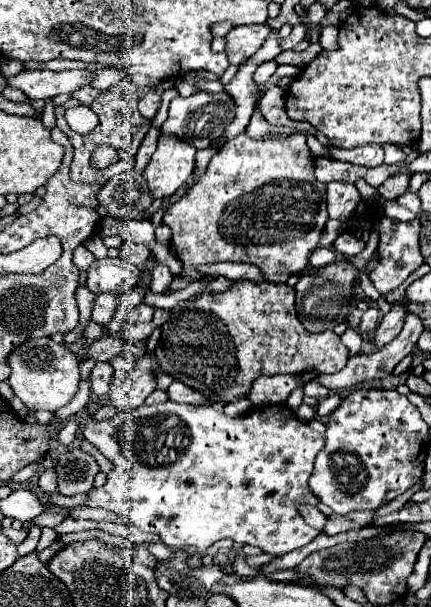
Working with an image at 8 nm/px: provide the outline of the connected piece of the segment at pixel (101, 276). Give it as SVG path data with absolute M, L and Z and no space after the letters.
M117 257L117 259L97 259L87 269L87 289L91 293L115 293L123 295L131 291L139 281L139 269L131 265L129 261Z

